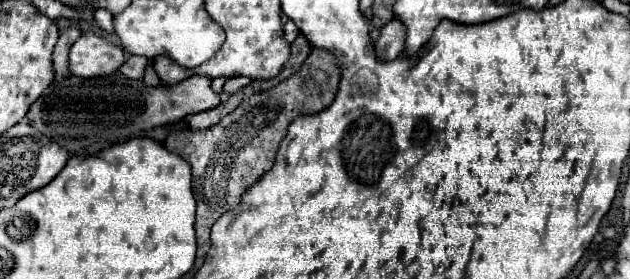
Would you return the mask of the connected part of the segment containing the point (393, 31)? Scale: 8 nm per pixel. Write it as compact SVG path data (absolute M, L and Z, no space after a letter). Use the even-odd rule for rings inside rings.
M393 18L383 26L375 46L377 46L377 56L381 60L397 58L405 50L405 26Z

